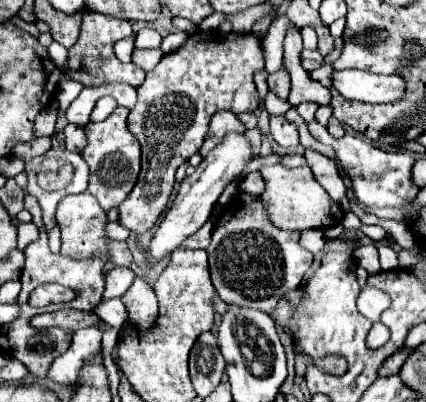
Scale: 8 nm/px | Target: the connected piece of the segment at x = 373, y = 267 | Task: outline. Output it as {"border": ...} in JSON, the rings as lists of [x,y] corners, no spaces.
{"border":[[[374,245],[359,246],[353,252],[353,257],[357,265],[366,269],[369,275],[376,274],[381,270],[378,250]]]}

